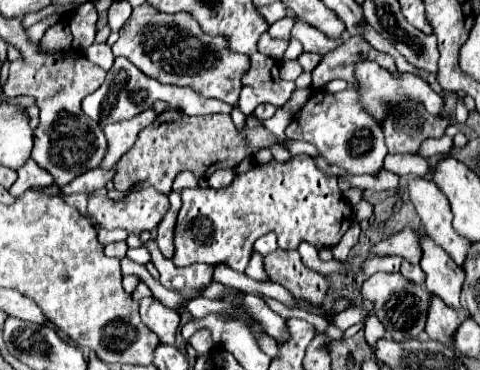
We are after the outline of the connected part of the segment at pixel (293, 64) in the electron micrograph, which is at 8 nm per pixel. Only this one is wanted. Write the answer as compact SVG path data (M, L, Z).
M284 59L284 61L280 63L280 77L282 77L282 80L296 81L296 77L298 77L300 73L302 73L302 67L298 65L298 61Z

